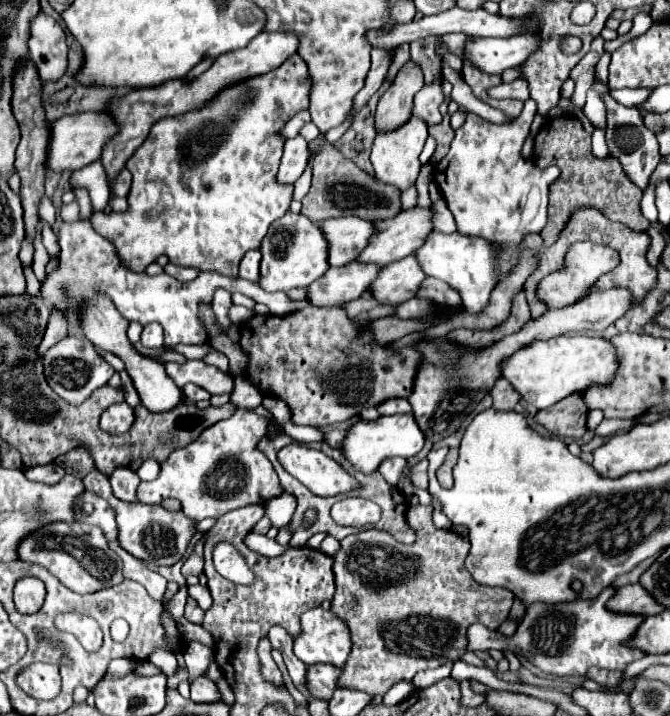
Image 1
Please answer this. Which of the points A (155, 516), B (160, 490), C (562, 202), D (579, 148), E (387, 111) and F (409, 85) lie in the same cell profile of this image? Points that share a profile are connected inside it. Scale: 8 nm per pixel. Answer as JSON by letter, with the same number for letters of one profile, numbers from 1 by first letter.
{"A":1,"B":2,"C":3,"D":3,"E":4,"F":4}

